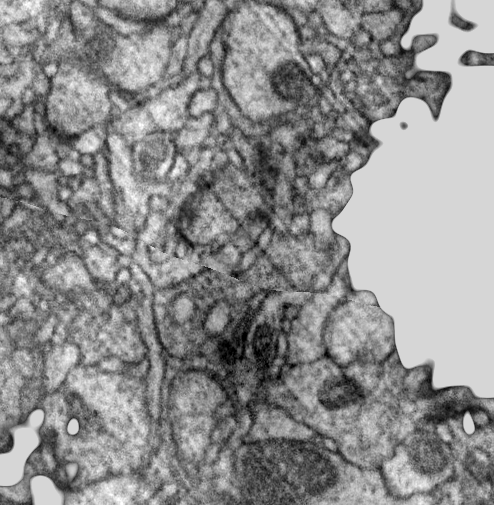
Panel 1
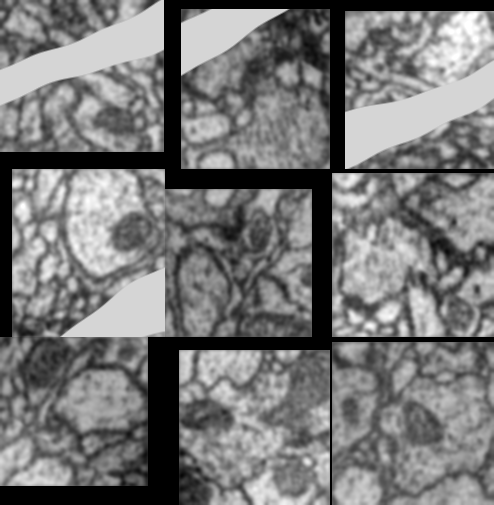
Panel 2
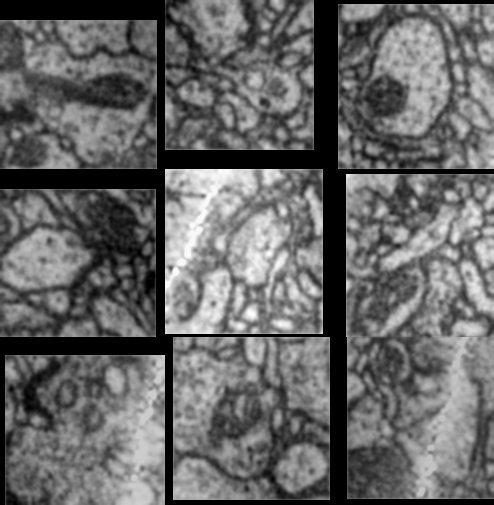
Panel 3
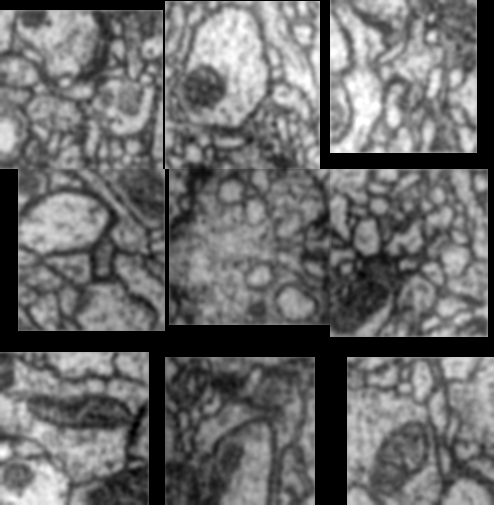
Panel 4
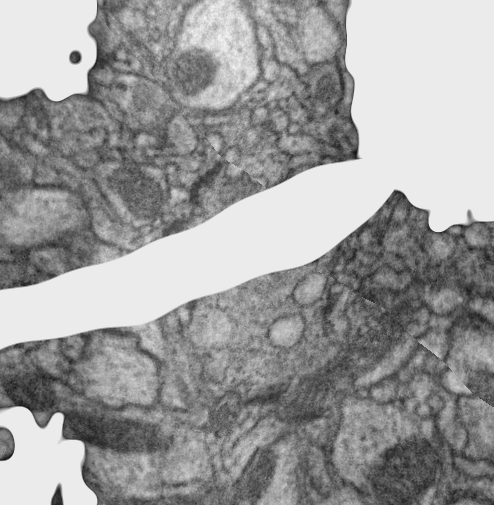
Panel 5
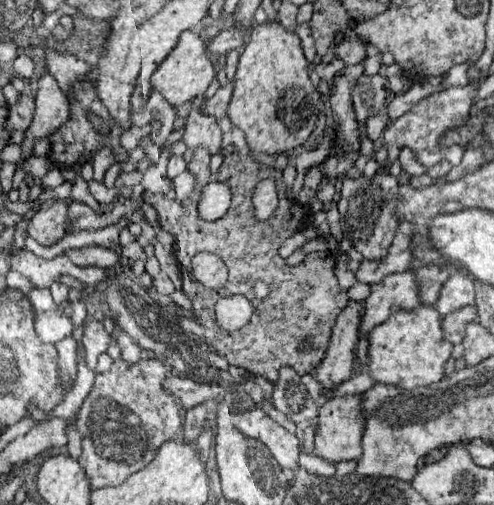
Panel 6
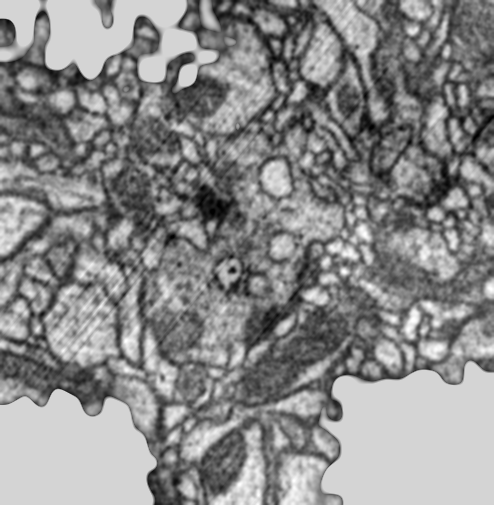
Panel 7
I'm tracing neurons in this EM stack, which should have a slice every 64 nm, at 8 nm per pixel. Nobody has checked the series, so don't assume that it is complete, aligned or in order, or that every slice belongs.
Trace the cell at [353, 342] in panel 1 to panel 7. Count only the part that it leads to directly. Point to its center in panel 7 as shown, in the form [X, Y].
[81, 328]

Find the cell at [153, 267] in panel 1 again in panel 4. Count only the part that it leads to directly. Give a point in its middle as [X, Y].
[317, 269]

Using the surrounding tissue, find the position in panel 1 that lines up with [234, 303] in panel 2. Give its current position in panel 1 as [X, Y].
[241, 427]

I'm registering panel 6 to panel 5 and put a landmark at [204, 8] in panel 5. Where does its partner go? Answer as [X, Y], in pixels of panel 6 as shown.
[280, 37]

